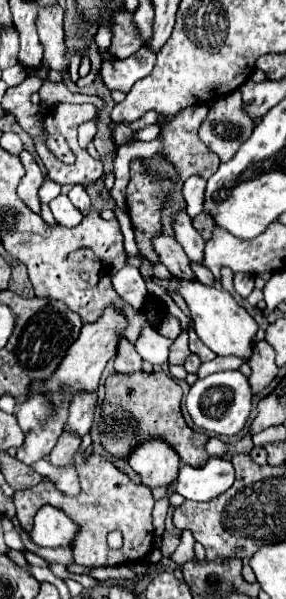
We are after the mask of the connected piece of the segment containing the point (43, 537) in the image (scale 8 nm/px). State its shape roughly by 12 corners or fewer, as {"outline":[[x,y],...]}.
{"outline":[[45,504],[35,514],[31,540],[47,548],[75,542],[79,524]]}

